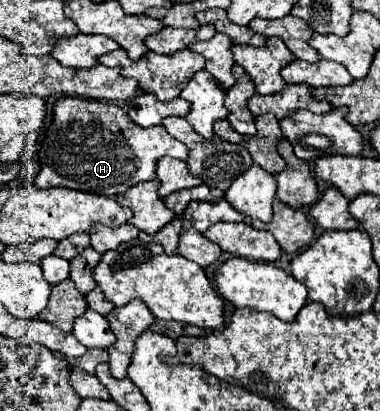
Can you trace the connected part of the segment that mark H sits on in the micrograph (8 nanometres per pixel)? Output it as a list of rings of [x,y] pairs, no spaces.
[[[63,96],[53,104],[53,120],[41,140],[39,148],[41,170],[35,178],[35,188],[63,186],[103,196],[117,196],[139,182],[153,180],[155,164],[161,156],[187,160],[187,148],[183,148],[183,144],[179,144],[179,140],[175,140],[173,136],[167,136],[163,126],[149,126],[149,128],[137,126],[117,104],[87,100],[79,96]]]

